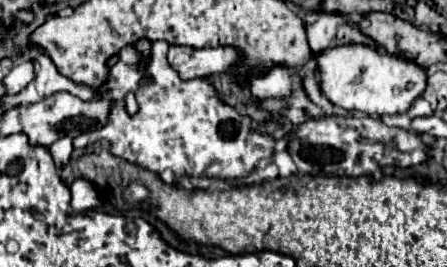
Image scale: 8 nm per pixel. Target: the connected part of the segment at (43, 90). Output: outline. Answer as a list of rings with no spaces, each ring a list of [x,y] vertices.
[[[46,53],[38,55],[32,63],[34,63],[34,71],[36,71],[34,83],[36,83],[36,91],[40,97],[48,97],[58,91],[68,91],[68,93],[80,97],[82,101],[90,101],[92,97],[96,97],[96,89],[90,89],[86,85],[76,85],[74,81],[60,75],[60,71],[56,69],[52,59]]]

